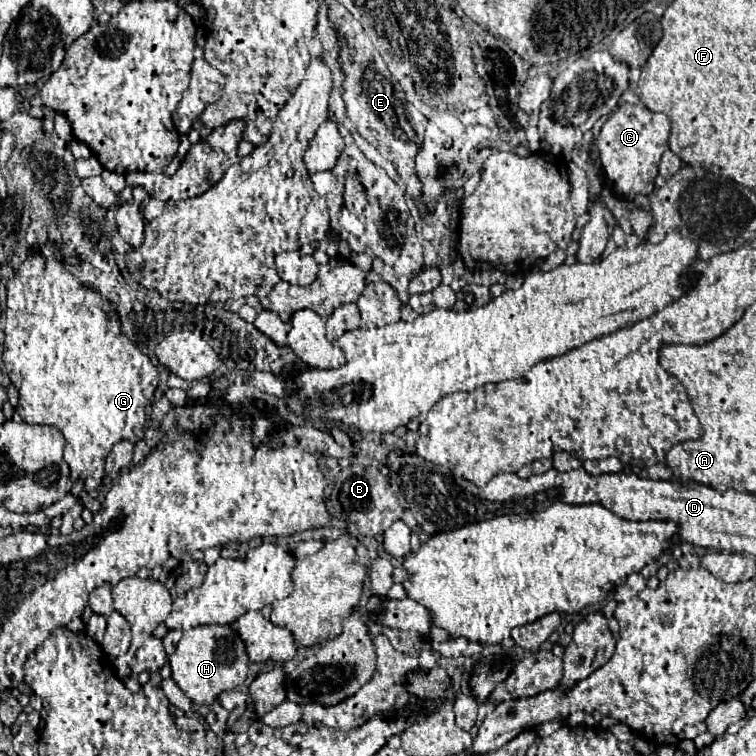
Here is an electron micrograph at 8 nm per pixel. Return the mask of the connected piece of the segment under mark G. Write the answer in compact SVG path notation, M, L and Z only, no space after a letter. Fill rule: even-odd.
M47 242L39 252L33 250L7 284L3 366L19 392L15 410L25 422L51 424L63 432L67 440L65 462L71 468L71 482L83 480L87 490L97 488L103 476L105 456L115 442L141 439L141 430L145 430L147 424L147 410L159 386L157 366L113 324L109 311L109 302L105 302L97 290L81 284L71 264L55 254L53 242Z

